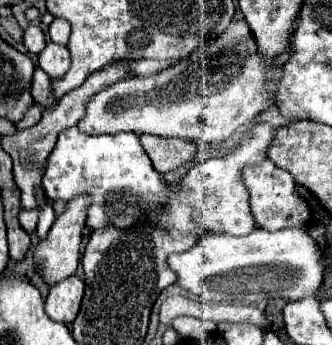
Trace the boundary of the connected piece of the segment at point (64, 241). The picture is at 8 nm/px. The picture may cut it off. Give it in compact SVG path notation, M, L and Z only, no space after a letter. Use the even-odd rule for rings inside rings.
M80 195L78 199L68 201L68 209L56 217L52 223L44 243L38 243L34 249L34 263L36 263L36 273L52 287L70 275L76 273L76 267L80 263L80 241L82 241L82 229L86 227L86 209L88 209L90 199L86 195Z

